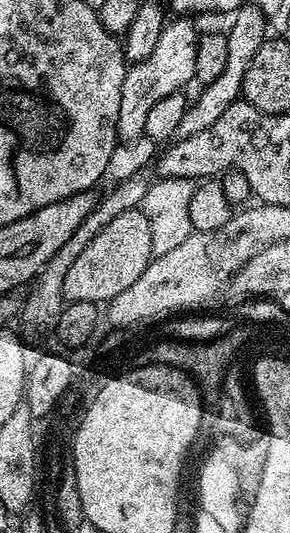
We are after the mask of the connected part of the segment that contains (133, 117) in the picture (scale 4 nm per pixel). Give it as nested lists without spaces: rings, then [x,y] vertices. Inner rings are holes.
[[[176,16],[165,25],[162,36],[158,36],[158,44],[154,52],[144,62],[129,65],[126,76],[122,80],[122,104],[118,107],[118,124],[116,137],[121,143],[132,142],[144,138],[146,128],[146,112],[158,104],[158,100],[171,94],[179,93],[184,85],[195,79],[194,60],[196,59],[196,39],[198,29],[191,17]]]

